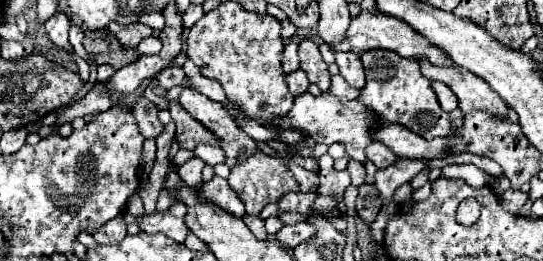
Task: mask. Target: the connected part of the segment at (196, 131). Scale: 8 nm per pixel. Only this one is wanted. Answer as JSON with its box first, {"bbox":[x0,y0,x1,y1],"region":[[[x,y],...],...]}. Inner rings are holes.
{"bbox":[169,101,219,149],"region":[[[171,101],[169,113],[171,113],[171,117],[175,119],[175,125],[177,125],[175,137],[179,139],[181,149],[195,149],[199,143],[207,143],[207,145],[217,145],[219,143],[219,139],[213,137],[213,133],[209,129],[205,129],[197,119],[193,119],[179,105],[179,101]]]}

